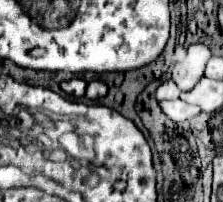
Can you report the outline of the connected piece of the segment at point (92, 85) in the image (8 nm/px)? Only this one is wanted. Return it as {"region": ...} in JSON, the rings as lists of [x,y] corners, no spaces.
{"region":[[[90,81],[88,87],[86,87],[86,97],[92,99],[92,101],[104,97],[106,93],[108,93],[108,87],[106,87],[104,81]]]}

